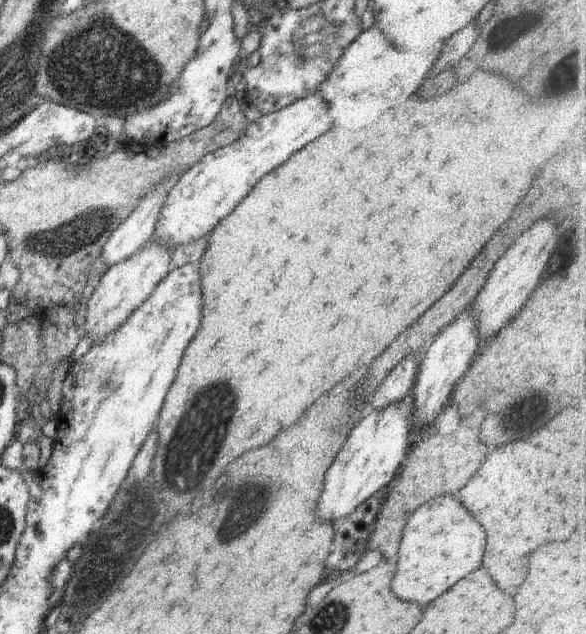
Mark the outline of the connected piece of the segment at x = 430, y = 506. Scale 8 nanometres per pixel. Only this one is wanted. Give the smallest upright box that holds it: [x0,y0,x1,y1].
[390,496,485,607]

